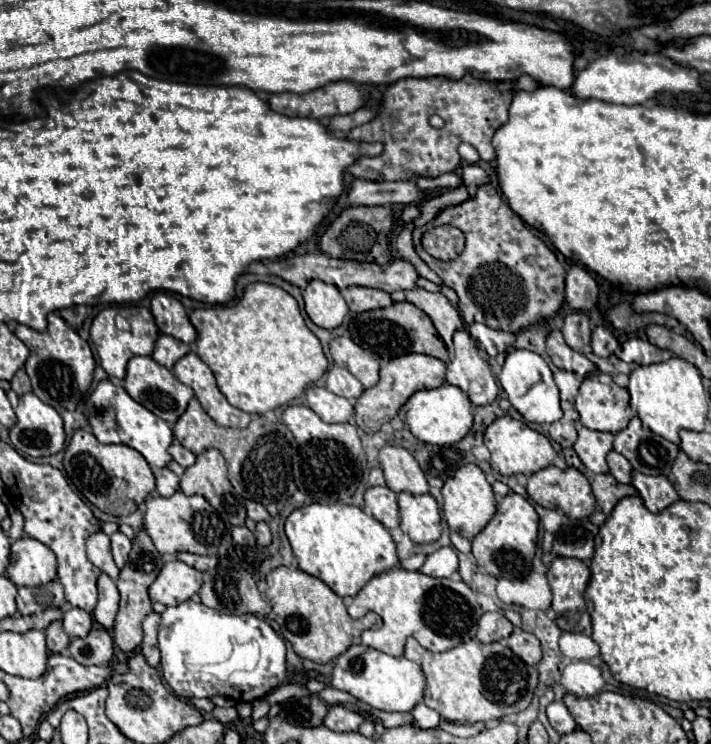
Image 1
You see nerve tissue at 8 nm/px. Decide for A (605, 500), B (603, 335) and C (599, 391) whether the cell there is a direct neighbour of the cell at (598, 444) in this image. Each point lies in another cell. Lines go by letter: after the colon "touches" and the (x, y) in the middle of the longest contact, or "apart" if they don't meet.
A: touches (600, 473)
B: apart
C: touches (596, 430)

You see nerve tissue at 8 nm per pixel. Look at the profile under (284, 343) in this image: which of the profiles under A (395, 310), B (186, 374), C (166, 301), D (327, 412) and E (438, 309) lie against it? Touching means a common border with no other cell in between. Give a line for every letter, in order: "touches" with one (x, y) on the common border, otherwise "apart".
A: apart
B: touches (217, 383)
C: touches (193, 326)
D: touches (308, 387)
E: apart

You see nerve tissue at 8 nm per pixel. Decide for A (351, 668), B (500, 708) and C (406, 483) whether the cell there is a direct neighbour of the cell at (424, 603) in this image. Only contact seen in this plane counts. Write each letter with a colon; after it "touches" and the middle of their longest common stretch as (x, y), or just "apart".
A: touches (377, 649)
B: touches (432, 650)
C: apart

